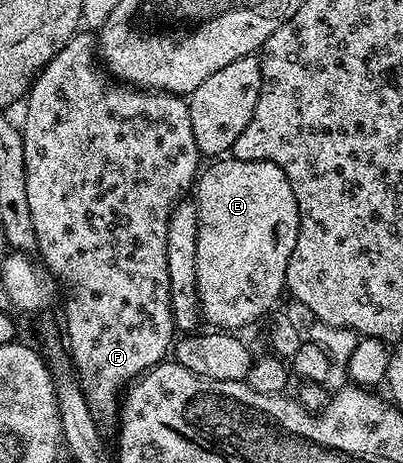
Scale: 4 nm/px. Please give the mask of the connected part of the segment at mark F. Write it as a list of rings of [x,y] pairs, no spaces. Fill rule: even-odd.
[[[77,32],[47,61],[46,66],[35,76],[30,90],[25,95],[27,115],[21,121],[23,143],[25,144],[25,196],[29,196],[29,216],[33,216],[35,250],[43,260],[52,278],[58,280],[67,289],[67,338],[65,346],[69,351],[73,369],[83,387],[85,400],[92,410],[94,418],[105,424],[118,415],[121,395],[125,387],[134,382],[140,374],[152,370],[168,357],[177,331],[171,311],[171,293],[169,292],[169,264],[165,260],[165,244],[169,232],[171,211],[179,205],[187,188],[196,181],[200,173],[201,155],[197,140],[193,140],[193,124],[189,124],[187,98],[178,94],[167,94],[163,90],[144,90],[138,86],[128,86],[118,80],[112,80],[106,69],[100,68],[97,57],[97,38],[94,33]]]

